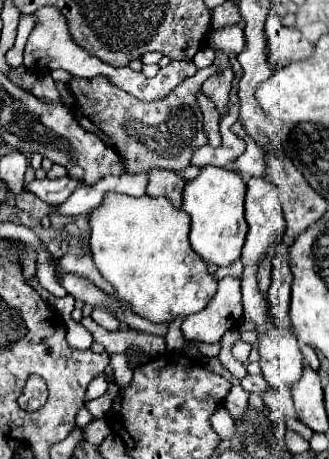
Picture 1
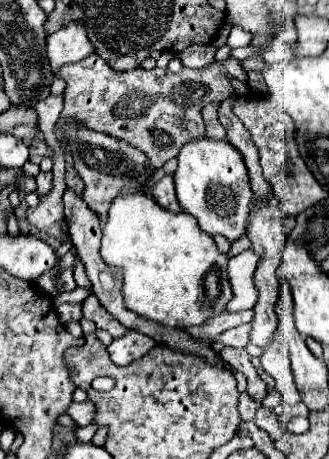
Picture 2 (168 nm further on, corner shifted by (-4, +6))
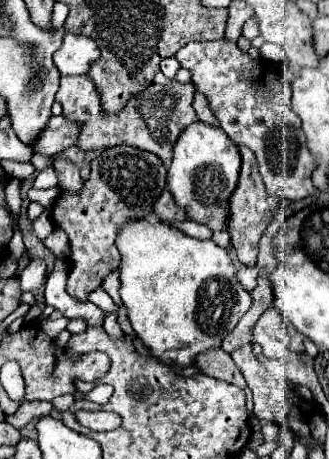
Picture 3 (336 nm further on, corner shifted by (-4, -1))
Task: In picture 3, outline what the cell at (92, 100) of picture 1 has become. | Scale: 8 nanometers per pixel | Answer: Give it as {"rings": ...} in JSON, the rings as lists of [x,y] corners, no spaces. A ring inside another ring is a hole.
{"rings":[[[76,75],[76,77],[60,79],[56,101],[64,109],[62,117],[74,119],[74,123],[82,123],[82,131],[78,133],[78,143],[76,143],[78,149],[96,151],[96,149],[124,143],[154,153],[164,163],[170,163],[170,155],[174,151],[174,143],[178,141],[178,135],[182,135],[188,123],[198,121],[192,107],[194,95],[196,95],[196,87],[192,83],[180,83],[180,81],[172,81],[170,85],[152,83],[146,91],[134,95],[134,99],[130,99],[130,103],[122,107],[122,111],[110,115],[102,111],[102,97],[98,95],[94,81],[90,81],[88,75]]]}

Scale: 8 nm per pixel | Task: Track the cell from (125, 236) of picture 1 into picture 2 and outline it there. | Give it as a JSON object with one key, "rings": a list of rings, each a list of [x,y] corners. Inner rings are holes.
{"rings":[[[126,194],[114,198],[106,222],[102,222],[102,258],[124,272],[124,304],[142,318],[170,328],[200,326],[208,318],[222,314],[232,298],[232,286],[226,276],[228,254],[222,254],[214,240],[186,212],[166,212],[146,194]]]}

